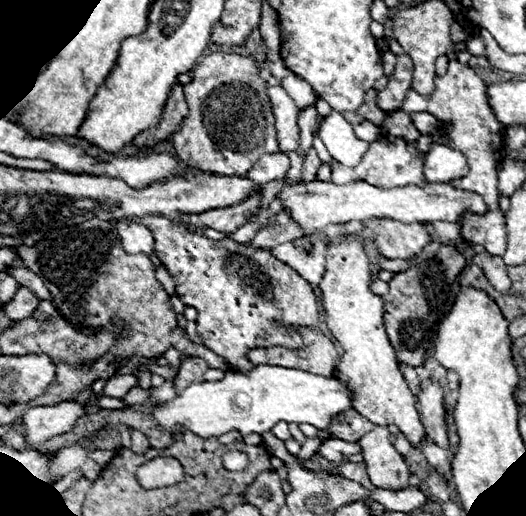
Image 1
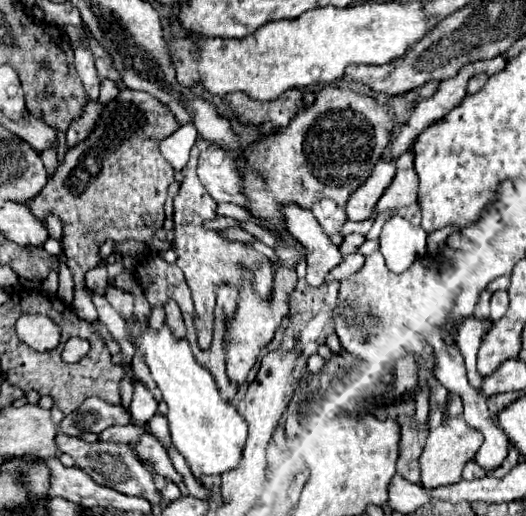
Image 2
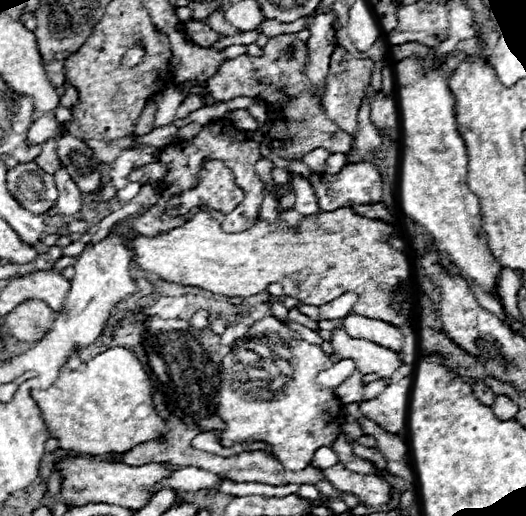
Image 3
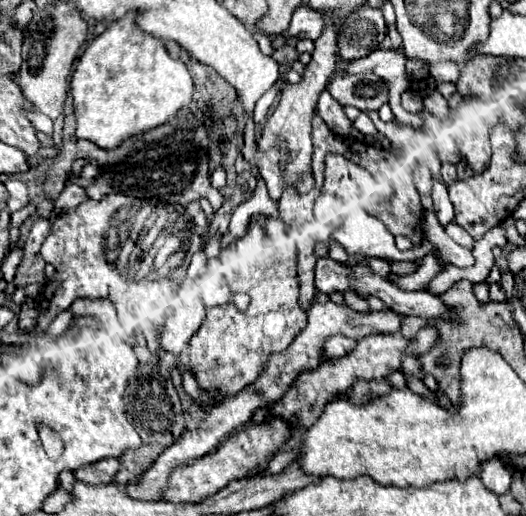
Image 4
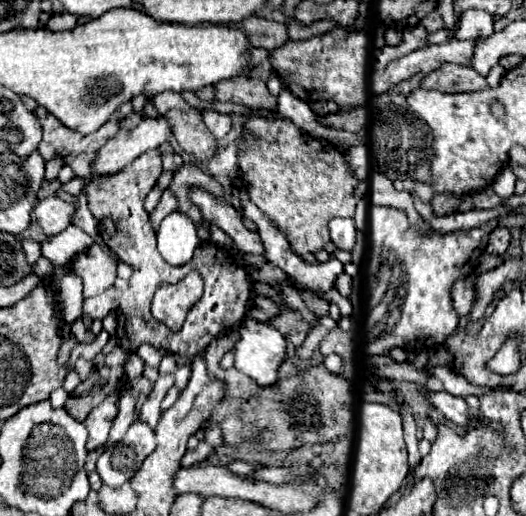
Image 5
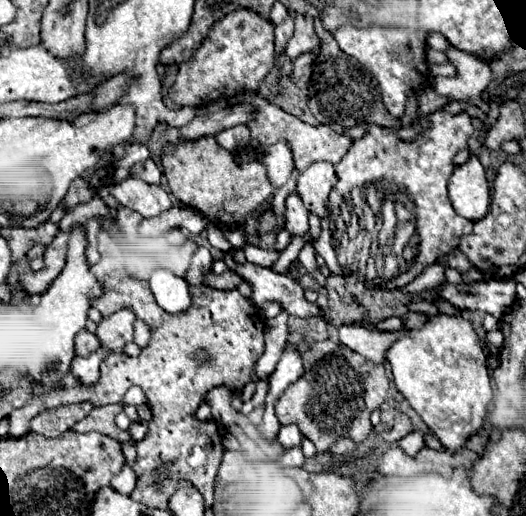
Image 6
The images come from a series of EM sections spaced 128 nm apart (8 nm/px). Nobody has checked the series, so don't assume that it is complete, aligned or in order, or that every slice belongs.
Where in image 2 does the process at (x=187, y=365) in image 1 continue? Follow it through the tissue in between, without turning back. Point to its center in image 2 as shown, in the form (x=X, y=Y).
(x=123, y=301)

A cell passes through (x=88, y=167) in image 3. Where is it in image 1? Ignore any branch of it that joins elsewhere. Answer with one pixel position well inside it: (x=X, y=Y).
(x=265, y=494)

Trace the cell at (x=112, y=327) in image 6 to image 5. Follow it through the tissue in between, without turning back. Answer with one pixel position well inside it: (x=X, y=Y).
(x=97, y=274)

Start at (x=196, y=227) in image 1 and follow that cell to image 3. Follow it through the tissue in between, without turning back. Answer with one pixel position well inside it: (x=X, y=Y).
(x=359, y=183)

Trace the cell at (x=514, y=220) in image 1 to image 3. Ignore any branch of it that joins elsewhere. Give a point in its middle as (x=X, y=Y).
(x=85, y=483)

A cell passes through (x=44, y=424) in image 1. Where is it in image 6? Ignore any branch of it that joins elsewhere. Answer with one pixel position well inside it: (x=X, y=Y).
(x=62, y=314)

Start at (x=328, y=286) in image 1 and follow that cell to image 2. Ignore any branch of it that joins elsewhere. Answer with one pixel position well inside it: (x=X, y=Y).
(x=267, y=400)

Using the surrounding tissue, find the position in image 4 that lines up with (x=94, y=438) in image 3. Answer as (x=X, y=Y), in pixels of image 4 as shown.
(x=99, y=72)

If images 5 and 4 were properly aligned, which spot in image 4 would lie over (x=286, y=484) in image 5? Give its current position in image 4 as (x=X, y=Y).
(x=223, y=34)

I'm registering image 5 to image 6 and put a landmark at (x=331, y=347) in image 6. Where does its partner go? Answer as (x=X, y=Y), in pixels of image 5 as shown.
(x=316, y=373)

